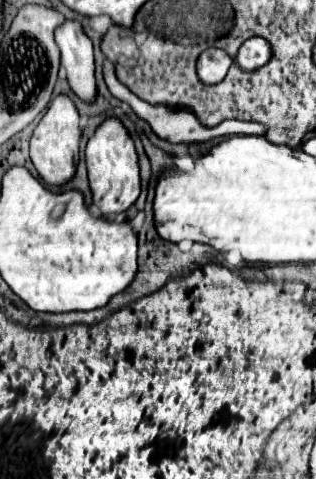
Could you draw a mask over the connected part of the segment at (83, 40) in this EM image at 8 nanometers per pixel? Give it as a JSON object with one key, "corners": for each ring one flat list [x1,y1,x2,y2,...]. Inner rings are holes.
{"corners":[[65,19,57,31,55,41,61,51,61,65,67,71,69,85,85,101,95,97,95,67,93,67,93,43,85,33,81,21]]}

